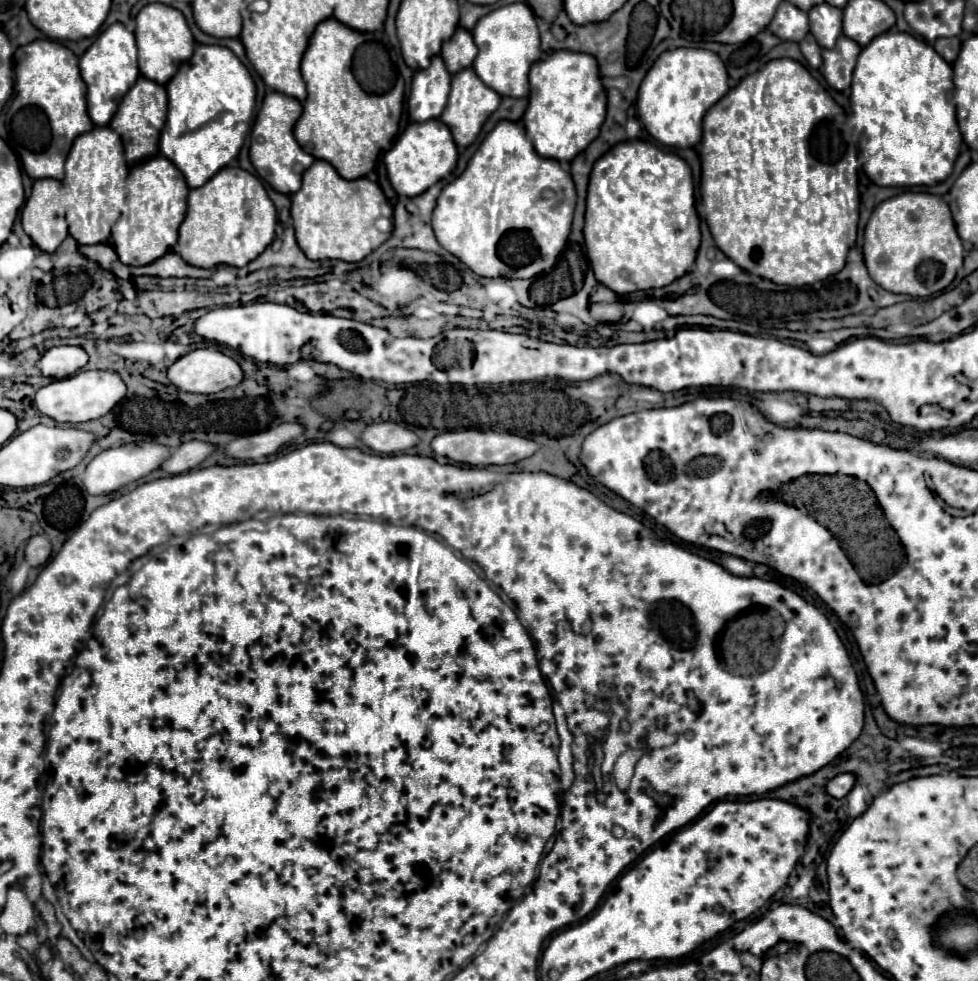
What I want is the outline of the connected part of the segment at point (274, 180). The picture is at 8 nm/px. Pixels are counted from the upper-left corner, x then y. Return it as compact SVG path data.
M269 91L263 99L263 107L257 113L257 119L251 131L249 157L251 157L253 167L257 169L261 179L265 179L275 191L285 193L285 195L293 195L301 187L301 177L305 169L309 169L309 165L315 161L309 153L305 153L297 145L293 137L293 125L299 119L301 111L303 107L295 97L289 97L279 91Z

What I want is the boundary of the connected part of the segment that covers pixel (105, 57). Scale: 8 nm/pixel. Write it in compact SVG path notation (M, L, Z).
M123 23L109 25L95 43L81 55L79 59L81 77L87 83L87 111L95 125L109 125L113 113L117 111L117 105L121 97L131 89L133 81L139 77L137 67L137 45L135 35L127 31Z

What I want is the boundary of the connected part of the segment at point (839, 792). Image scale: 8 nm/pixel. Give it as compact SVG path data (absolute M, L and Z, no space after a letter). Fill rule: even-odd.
M841 773L827 783L827 793L833 795L835 799L843 799L853 789L853 785L855 785L855 775L853 773Z

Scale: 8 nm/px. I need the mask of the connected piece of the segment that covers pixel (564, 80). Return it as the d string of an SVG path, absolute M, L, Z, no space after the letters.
M551 51L533 65L529 81L529 105L523 115L527 137L541 157L571 161L599 135L599 127L605 119L607 93L601 83L597 59L589 57L589 53Z

